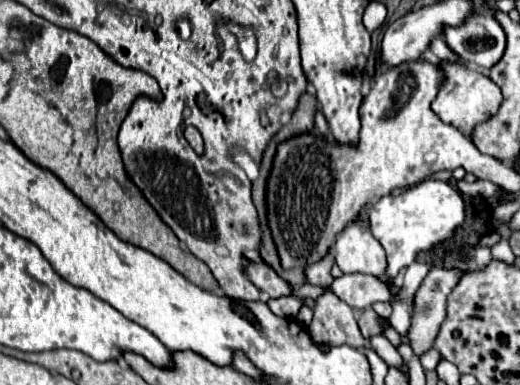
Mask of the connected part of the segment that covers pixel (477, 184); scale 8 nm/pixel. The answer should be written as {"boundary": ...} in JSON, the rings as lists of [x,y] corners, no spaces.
{"boundary":[[[478,179],[474,183],[458,181],[458,191],[464,193],[464,195],[472,195],[472,197],[476,197],[476,195],[492,197],[492,195],[496,195],[496,185],[490,183],[490,181],[482,181],[482,179]]]}

